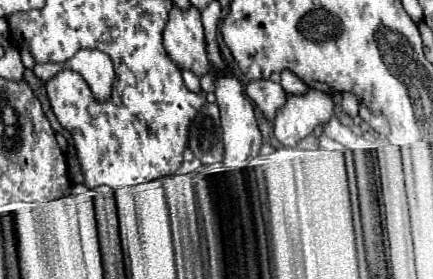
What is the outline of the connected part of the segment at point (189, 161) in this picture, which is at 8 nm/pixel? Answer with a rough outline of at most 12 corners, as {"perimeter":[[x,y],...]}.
{"perimeter":[[190,146],[184,150],[184,162],[178,168],[180,174],[188,174],[200,168]]}

